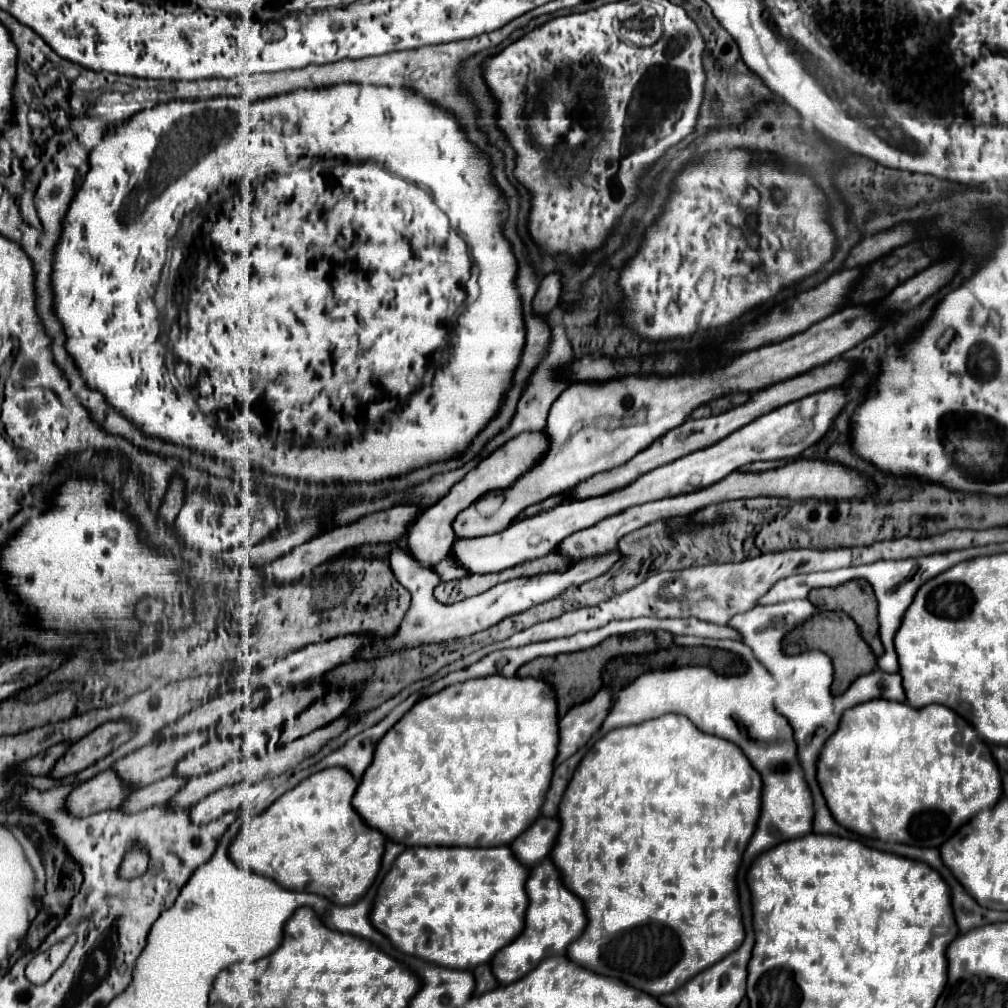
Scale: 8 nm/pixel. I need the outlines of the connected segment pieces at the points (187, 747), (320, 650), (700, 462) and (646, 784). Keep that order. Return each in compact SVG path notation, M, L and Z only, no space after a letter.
M192 733L192 737L180 737L176 745L146 745L128 757L116 761L112 771L130 787L142 789L154 781L160 781L172 773L176 761L184 757L184 753L192 751L198 745L204 745L210 739L210 733Z
M344 635L332 641L324 641L320 645L308 645L274 663L274 671L278 671L276 679L280 681L280 685L308 683L310 679L316 679L326 671L352 659L356 649L360 649L360 645L366 645L372 639L374 637Z
M842 387L820 391L820 393L808 395L800 401L792 401L780 409L774 409L772 413L766 413L764 417L758 417L756 421L744 425L742 429L734 431L732 435L724 437L722 441L718 441L706 449L694 451L692 455L680 457L664 467L658 467L658 469L638 477L634 483L630 483L622 489L616 489L616 491L600 495L600 497L592 497L588 501L578 501L574 505L556 505L554 509L540 511L534 517L514 521L508 529L488 535L488 537L454 541L450 553L458 561L458 565L464 567L466 573L470 573L470 575L498 573L498 571L510 569L514 565L520 565L524 561L546 557L548 553L556 551L556 545L560 545L560 541L566 539L568 535L588 529L588 527L600 523L604 517L622 513L628 507L704 489L712 483L718 483L722 477L730 475L732 471L738 471L742 465L748 465L752 461L798 457L804 449L808 449L810 445L814 445L822 439L822 435L828 431L834 417L844 407L844 403L846 403L846 389L842 389Z
M664 715L662 719L658 717L640 725L620 727L606 733L602 739L598 739L590 749L590 753L586 753L584 759L578 763L564 791L564 797L558 807L560 833L550 851L550 859L560 871L564 887L582 899L586 909L586 919L588 919L584 933L574 943L568 945L566 957L576 965L590 969L598 975L616 977L634 989L640 989L652 997L660 997L664 993L676 991L696 973L724 959L728 953L732 953L732 949L738 949L740 941L744 941L744 927L742 927L742 917L738 907L734 875L740 867L742 853L748 845L748 839L756 829L756 821L760 815L760 791L762 791L762 779L760 775L756 775L756 769L750 765L744 753L726 739L702 733L684 715Z

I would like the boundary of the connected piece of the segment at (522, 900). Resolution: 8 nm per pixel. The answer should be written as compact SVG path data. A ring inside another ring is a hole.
M408 847L404 849L384 881L380 883L374 905L370 911L370 923L376 931L390 939L390 943L426 963L434 963L446 969L472 971L474 967L492 961L498 949L516 939L516 933L524 929L524 913L528 897L524 893L524 881L528 869L520 869L504 847Z

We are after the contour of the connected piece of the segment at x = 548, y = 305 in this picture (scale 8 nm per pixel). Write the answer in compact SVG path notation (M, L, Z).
M552 273L540 281L538 293L534 297L534 311L540 315L548 315L560 301L560 275Z

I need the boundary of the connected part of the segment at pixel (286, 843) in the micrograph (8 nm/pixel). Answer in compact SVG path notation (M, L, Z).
M330 767L318 771L304 781L300 781L294 789L280 795L266 811L246 821L240 827L240 833L232 839L228 847L230 859L252 873L264 875L280 883L280 887L290 891L308 891L326 897L334 905L352 905L356 903L368 887L374 883L380 859L384 853L384 835L376 833L376 829L368 827L360 815L352 809L352 795L358 787L358 781L340 767Z

